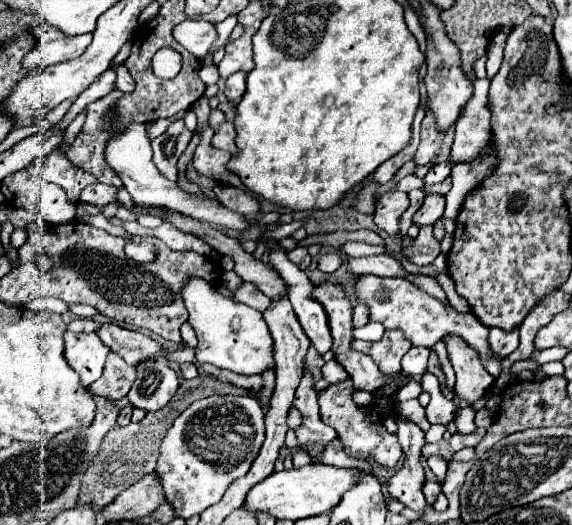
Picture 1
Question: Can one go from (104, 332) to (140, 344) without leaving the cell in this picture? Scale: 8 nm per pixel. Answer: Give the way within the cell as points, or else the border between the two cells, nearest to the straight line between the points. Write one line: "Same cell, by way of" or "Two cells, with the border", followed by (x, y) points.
Same cell, by way of (114, 330)

